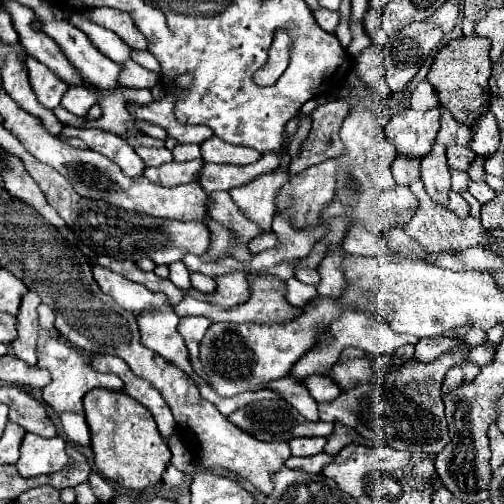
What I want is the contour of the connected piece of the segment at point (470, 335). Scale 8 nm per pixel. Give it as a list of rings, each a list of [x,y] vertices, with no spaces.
[[[472,328],[461,338],[461,340],[472,347],[476,347],[486,342],[487,336],[484,331]]]

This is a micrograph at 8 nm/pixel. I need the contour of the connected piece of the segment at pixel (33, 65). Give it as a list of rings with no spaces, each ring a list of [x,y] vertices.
[[[26,58],[26,66],[28,66],[28,76],[30,76],[30,86],[38,102],[44,108],[54,110],[66,92],[66,82],[56,78],[56,74],[52,74],[46,66],[42,66],[34,58]]]

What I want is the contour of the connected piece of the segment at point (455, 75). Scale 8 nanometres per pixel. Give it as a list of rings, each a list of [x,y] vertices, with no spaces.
[[[462,36],[458,40],[448,42],[434,58],[432,68],[428,72],[428,80],[438,92],[440,104],[446,106],[452,114],[456,114],[458,122],[464,122],[472,126],[482,114],[488,112],[488,100],[490,100],[490,74],[492,74],[492,60],[488,56],[490,52],[488,38],[484,36]]]

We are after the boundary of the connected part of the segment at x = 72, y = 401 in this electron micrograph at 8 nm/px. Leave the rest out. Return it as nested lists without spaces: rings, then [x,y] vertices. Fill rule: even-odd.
[[[46,304],[38,306],[38,316],[40,316],[40,338],[38,338],[38,366],[46,368],[52,374],[52,382],[48,386],[44,386],[42,394],[46,404],[50,404],[56,412],[64,412],[64,410],[72,410],[72,412],[80,412],[82,410],[82,398],[88,390],[100,386],[100,388],[108,388],[108,390],[122,390],[122,380],[114,374],[100,374],[96,370],[92,370],[88,366],[88,360],[82,358],[76,350],[72,350],[70,344],[62,344],[62,340],[58,338],[50,338],[50,332],[54,328],[54,310]]]

